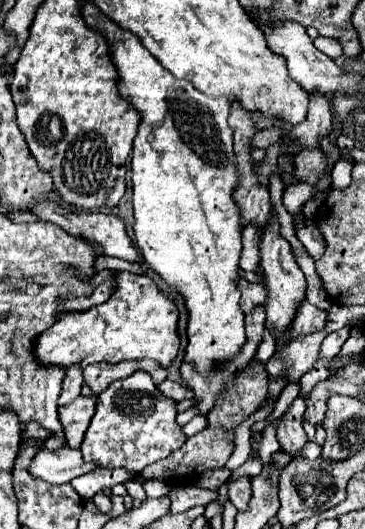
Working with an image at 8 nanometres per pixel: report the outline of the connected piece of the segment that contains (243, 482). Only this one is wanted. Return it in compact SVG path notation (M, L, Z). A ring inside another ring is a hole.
M242 477L242 479L230 483L228 499L230 499L230 503L232 503L238 511L246 511L246 509L248 509L250 495L252 495L252 489L250 489L250 477Z

